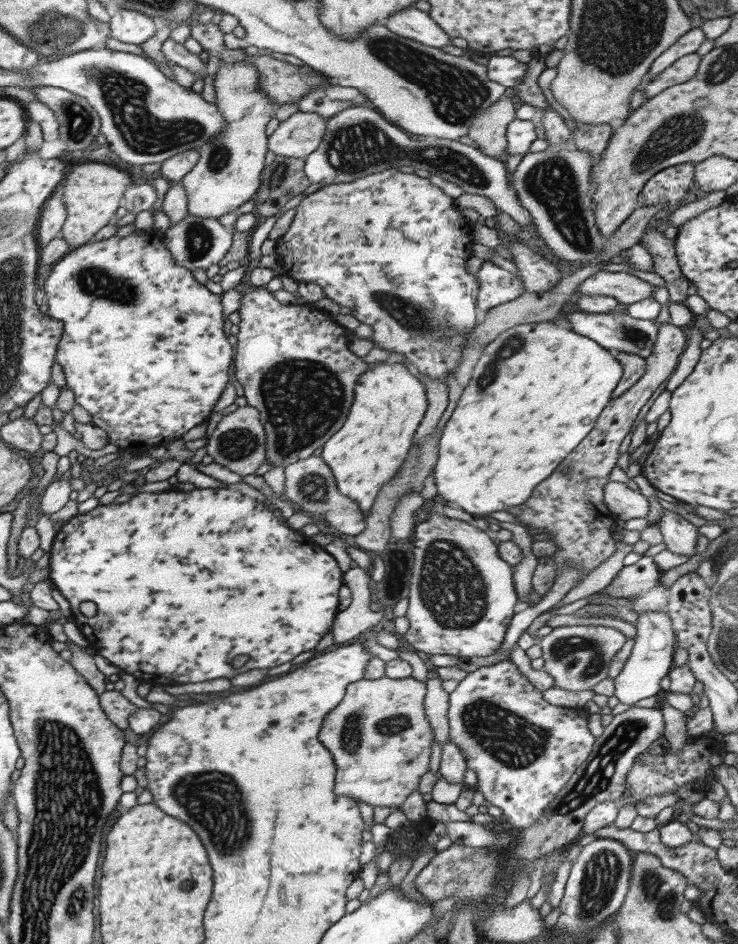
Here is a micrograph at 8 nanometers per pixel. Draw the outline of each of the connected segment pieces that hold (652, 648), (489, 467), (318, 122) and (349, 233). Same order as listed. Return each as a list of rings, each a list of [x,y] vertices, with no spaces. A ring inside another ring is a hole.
[[[640,611],[638,613],[636,637],[630,656],[620,674],[613,680],[614,695],[624,704],[633,705],[638,700],[656,696],[660,692],[660,680],[673,667],[673,654],[677,646],[677,634],[668,613],[664,611]]]
[[[542,321],[532,324],[519,324],[518,326],[509,328],[501,332],[494,340],[488,343],[482,352],[482,358],[478,360],[478,364],[474,366],[474,374],[472,374],[472,382],[464,388],[462,398],[456,406],[456,410],[452,412],[452,418],[448,420],[448,424],[444,426],[444,434],[439,438],[439,454],[436,466],[433,468],[433,476],[440,495],[447,504],[456,506],[475,517],[481,515],[489,515],[492,512],[508,510],[514,506],[520,506],[530,498],[530,492],[534,490],[534,486],[538,486],[542,480],[546,480],[554,468],[582,442],[582,438],[594,428],[602,408],[609,404],[612,400],[614,388],[623,376],[623,366],[612,356],[610,351],[591,338],[574,332],[572,329],[561,328],[552,321]],[[474,380],[488,380],[488,386],[482,386],[480,382]]]
[[[315,112],[294,113],[269,136],[267,150],[276,156],[305,159],[321,143],[326,119]]]
[[[397,168],[377,172],[368,176],[358,177],[358,180],[349,183],[327,184],[308,196],[304,197],[296,207],[295,217],[288,231],[277,240],[276,253],[283,264],[283,273],[295,278],[298,282],[313,282],[322,288],[326,297],[340,306],[346,306],[352,310],[351,315],[356,317],[358,323],[368,324],[374,329],[372,342],[380,348],[391,352],[404,354],[406,366],[414,365],[415,371],[420,376],[426,376],[430,380],[438,380],[447,385],[450,372],[457,370],[462,362],[462,351],[469,332],[474,328],[480,315],[476,306],[476,297],[479,291],[479,282],[474,275],[466,271],[466,264],[471,257],[473,240],[470,238],[473,222],[464,218],[464,213],[454,203],[454,199],[448,196],[441,188],[434,186],[430,178],[420,177],[416,173],[402,173]]]

